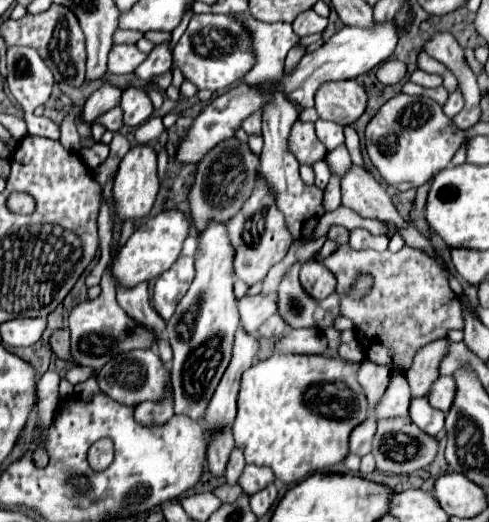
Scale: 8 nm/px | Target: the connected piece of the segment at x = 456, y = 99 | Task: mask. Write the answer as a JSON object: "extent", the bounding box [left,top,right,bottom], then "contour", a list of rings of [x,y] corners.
{"extent":[443,85,464,119],"contour":[[[458,85],[454,93],[449,95],[446,105],[443,107],[443,111],[452,119],[452,117],[455,117],[463,109],[464,104],[464,97]]]}

